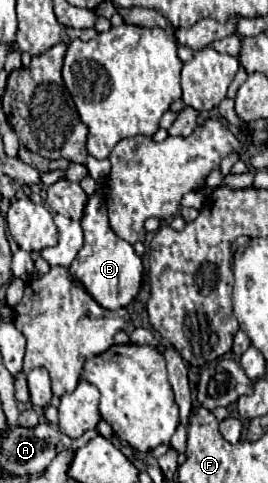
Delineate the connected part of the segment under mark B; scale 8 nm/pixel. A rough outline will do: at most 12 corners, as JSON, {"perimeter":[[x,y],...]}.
{"perimeter":[[89,197],[85,245],[69,267],[101,307],[127,307],[145,275],[111,231],[105,199]]}

